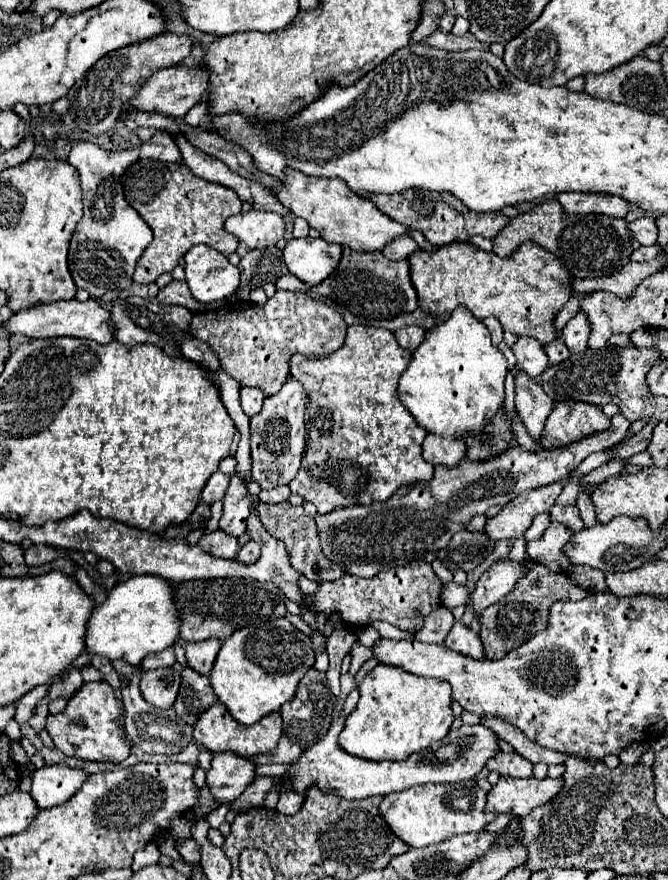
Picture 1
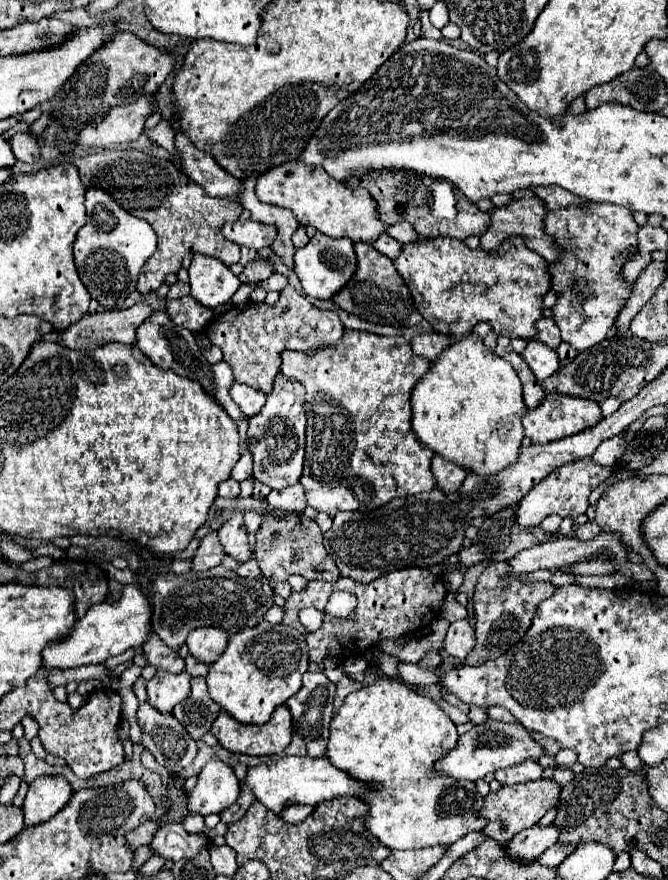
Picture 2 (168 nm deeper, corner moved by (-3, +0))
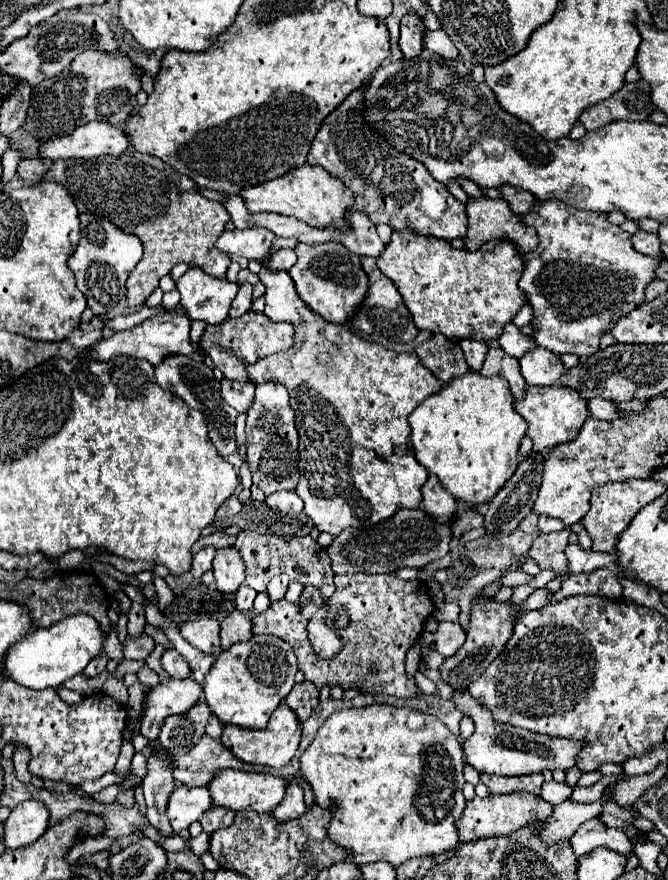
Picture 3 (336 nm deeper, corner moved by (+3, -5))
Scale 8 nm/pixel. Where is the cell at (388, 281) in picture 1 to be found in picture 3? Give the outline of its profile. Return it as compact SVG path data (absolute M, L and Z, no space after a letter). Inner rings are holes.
M362 258L362 266L370 278L370 288L368 288L368 296L364 300L364 304L358 310L358 316L354 320L350 320L350 326L366 332L366 334L374 334L374 336L382 336L394 344L402 344L408 340L414 340L418 334L418 328L412 322L412 316L408 312L408 308L402 302L402 296L396 292L396 286L392 284L390 278L386 278L378 266L374 258Z

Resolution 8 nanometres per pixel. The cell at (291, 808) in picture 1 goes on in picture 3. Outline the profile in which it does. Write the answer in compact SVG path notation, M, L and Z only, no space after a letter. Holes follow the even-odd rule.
M296 780L288 782L286 788L286 796L282 798L282 802L278 804L278 808L274 810L274 816L278 820L288 820L288 818L298 818L302 816L302 812L306 810L306 802L304 802L304 790L300 788L300 784Z

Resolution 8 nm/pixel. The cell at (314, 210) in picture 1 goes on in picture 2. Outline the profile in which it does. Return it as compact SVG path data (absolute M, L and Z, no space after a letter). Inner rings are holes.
M300 161L282 163L280 167L272 167L260 175L256 183L256 195L264 203L290 209L300 225L312 225L328 237L348 237L354 243L362 241L372 245L388 229L388 225L378 219L376 201L368 195L368 191L362 187L350 189L346 183L332 179L324 169L314 169Z

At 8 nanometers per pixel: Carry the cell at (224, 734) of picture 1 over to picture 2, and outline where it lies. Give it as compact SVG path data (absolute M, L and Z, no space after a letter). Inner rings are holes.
M280 705L272 713L272 719L268 719L268 723L264 723L260 727L252 727L252 725L236 721L232 715L228 715L226 711L222 711L216 717L216 721L212 723L210 733L218 739L218 743L224 749L228 749L232 753L244 753L244 755L278 755L278 753L282 753L286 749L286 745L292 739L292 717L290 717L288 707Z

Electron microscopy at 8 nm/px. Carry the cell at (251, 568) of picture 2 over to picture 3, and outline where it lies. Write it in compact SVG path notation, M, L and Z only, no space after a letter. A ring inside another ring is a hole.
M244 584L242 590L238 590L238 594L236 594L234 608L236 608L238 612L252 612L252 604L254 604L256 594L258 594L258 592L254 592L252 588L248 588L248 586Z

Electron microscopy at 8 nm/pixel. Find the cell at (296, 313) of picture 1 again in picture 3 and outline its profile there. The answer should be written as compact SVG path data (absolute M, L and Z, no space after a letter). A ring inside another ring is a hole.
M246 312L240 318L230 318L226 324L216 324L216 326L206 326L202 334L202 346L206 354L212 358L214 366L230 380L236 382L248 382L246 378L246 364L254 364L258 358L264 358L268 354L274 354L278 350L286 350L292 344L294 328L290 324L278 324L272 322L264 314L256 312Z

